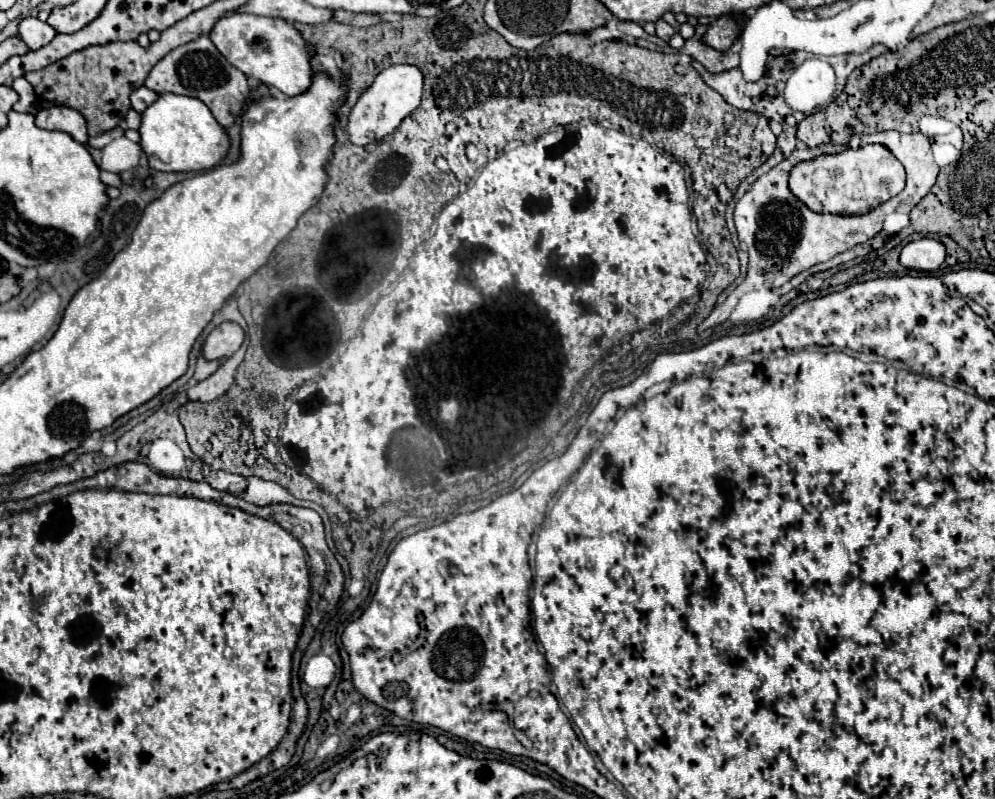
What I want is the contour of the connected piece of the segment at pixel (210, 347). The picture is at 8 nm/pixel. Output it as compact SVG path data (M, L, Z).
M222 322L216 326L202 348L202 356L208 360L224 360L230 358L242 344L244 330L234 322Z

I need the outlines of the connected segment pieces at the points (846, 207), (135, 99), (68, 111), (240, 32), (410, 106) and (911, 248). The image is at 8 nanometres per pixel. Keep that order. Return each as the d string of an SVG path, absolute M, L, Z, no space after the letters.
M882 144L868 148L846 148L840 154L822 154L798 162L790 172L790 190L814 212L866 214L904 190L904 166Z
M140 86L140 88L134 90L132 96L130 96L130 100L132 100L132 108L134 108L138 114L142 114L152 102L156 102L158 96L160 96L158 92L154 92L154 90L146 88L146 86Z
M54 106L54 108L42 108L36 114L36 124L44 130L60 130L68 132L74 140L80 144L88 142L88 128L86 128L86 118L68 106Z
M228 14L216 22L210 32L210 38L232 66L242 70L248 78L278 88L286 96L304 94L304 90L312 86L310 60L312 54L316 54L316 46L304 40L304 36L284 18Z
M396 64L382 70L376 76L374 84L358 98L356 106L350 112L350 122L346 130L350 134L352 144L366 146L392 134L400 126L400 122L420 106L422 86L424 86L424 74L418 66Z
M920 238L920 240L914 240L902 248L900 262L912 270L934 272L944 262L944 256L946 256L946 248L940 240Z

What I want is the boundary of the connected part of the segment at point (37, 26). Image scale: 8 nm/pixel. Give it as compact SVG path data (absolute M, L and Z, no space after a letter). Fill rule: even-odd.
M24 18L20 22L20 38L26 42L30 50L38 50L46 46L56 36L56 30L38 18Z

